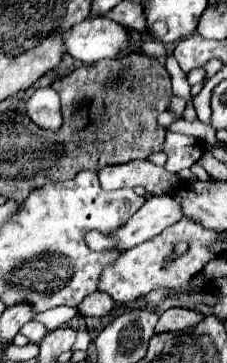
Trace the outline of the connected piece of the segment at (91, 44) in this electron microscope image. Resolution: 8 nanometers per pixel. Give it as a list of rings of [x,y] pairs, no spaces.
[[[87,18],[63,32],[63,46],[71,58],[95,64],[103,58],[117,58],[129,46],[129,34],[109,18]]]

